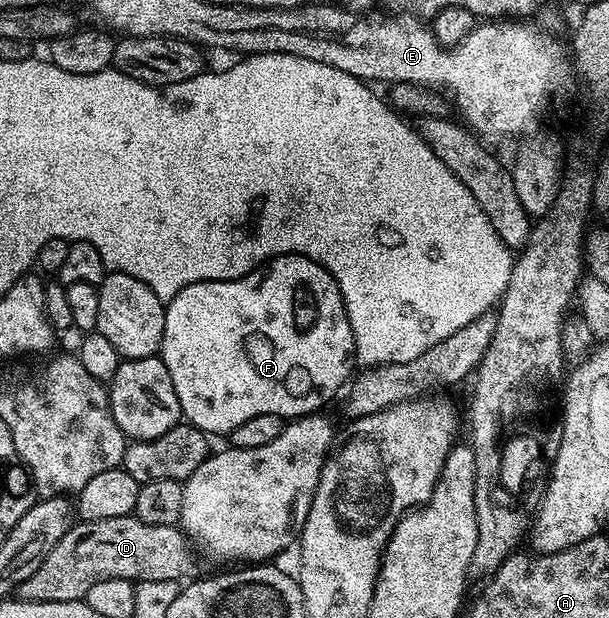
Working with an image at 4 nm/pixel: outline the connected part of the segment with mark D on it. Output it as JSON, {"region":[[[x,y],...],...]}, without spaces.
{"region":[[[124,514],[107,520],[74,521],[47,552],[47,556],[19,587],[26,602],[80,602],[91,584],[108,578],[128,578],[134,583],[151,580],[177,582],[193,570],[193,550],[184,530],[167,524],[151,524]]]}

